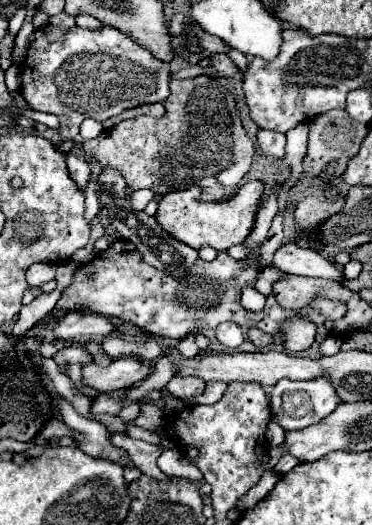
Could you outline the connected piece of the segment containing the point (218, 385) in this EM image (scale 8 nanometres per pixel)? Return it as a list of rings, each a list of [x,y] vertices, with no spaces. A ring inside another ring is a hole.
[[[213,381],[213,383],[207,383],[205,387],[205,393],[199,395],[199,399],[183,399],[187,405],[213,405],[217,403],[223,393],[227,389],[227,383],[221,383],[221,381]]]

